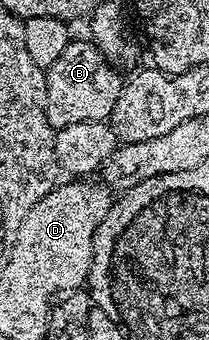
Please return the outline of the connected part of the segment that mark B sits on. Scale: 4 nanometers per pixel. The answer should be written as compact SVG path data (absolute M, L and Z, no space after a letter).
M72 39L61 51L57 63L45 70L45 115L54 130L69 127L69 123L107 121L125 84L124 74L90 40Z

